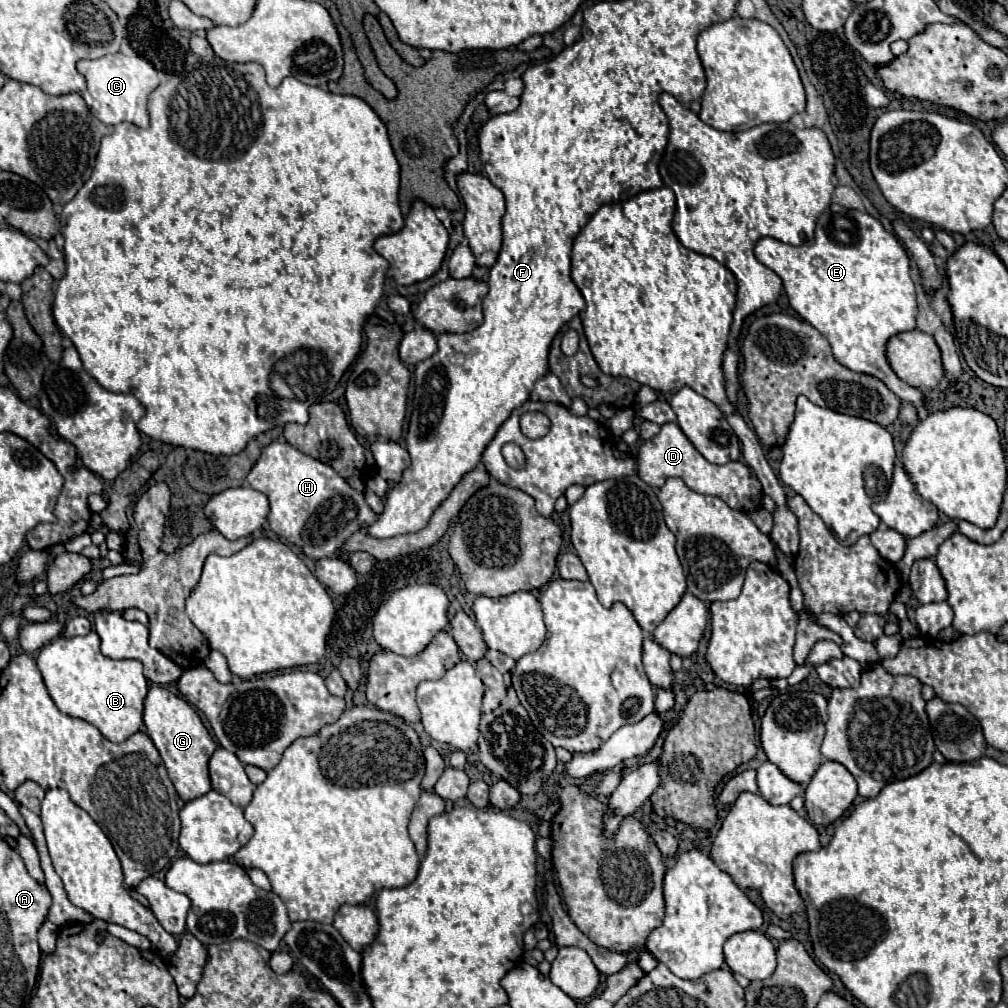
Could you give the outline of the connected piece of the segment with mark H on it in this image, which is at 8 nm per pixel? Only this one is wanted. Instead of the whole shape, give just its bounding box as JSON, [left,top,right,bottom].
[248,441,378,575]

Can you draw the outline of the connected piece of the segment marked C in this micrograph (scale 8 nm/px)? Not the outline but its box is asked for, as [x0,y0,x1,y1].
[78,30,160,127]

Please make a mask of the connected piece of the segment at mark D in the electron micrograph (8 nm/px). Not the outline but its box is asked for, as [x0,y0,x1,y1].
[638,423,764,513]

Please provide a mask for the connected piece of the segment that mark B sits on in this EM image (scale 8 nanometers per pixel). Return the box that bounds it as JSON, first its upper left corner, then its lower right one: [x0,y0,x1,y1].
[36,631,148,743]

